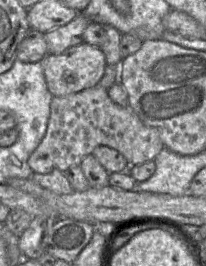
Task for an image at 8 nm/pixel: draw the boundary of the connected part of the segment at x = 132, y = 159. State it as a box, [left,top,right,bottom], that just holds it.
[28,86,164,174]

